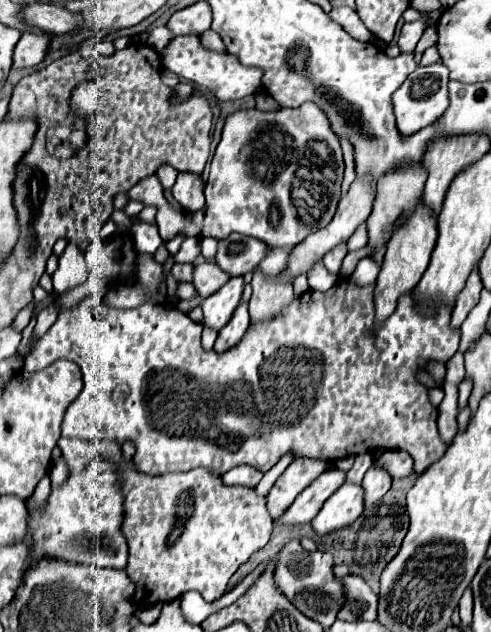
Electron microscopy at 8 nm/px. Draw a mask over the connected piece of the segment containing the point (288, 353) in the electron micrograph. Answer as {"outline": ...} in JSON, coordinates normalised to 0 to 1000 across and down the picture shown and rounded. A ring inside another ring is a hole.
{"outline":[[[263,369],[230,372],[222,381],[214,381],[210,397],[198,403],[198,410],[189,407],[189,394],[177,394],[173,403],[177,403],[177,413],[181,413],[185,426],[222,429],[226,435],[242,435],[242,441],[251,435],[255,448],[287,451],[291,457],[299,457],[303,473],[299,473],[299,479],[291,479],[291,483],[283,483],[275,489],[230,489],[230,486],[214,486],[214,483],[181,483],[185,476],[177,473],[173,479],[161,479],[149,489],[124,492],[116,508],[100,517],[100,524],[88,533],[79,533],[79,546],[71,546],[71,552],[63,552],[63,565],[55,565],[55,571],[49,574],[49,584],[59,590],[84,587],[84,584],[100,581],[104,574],[112,574],[116,568],[145,568],[145,571],[153,571],[165,581],[169,616],[165,616],[161,628],[153,634],[145,634],[145,641],[136,644],[136,650],[128,657],[128,669],[124,669],[128,691],[157,691],[157,695],[181,695],[181,698],[234,698],[238,704],[251,704],[251,701],[263,698],[263,701],[275,704],[275,720],[271,720],[275,739],[283,745],[299,748],[299,752],[336,752],[336,748],[348,748],[348,745],[389,745],[397,739],[418,739],[418,742],[426,742],[438,752],[454,752],[454,748],[462,748],[466,742],[475,742],[483,736],[515,736],[519,742],[548,745],[572,726],[572,720],[580,720],[593,710],[609,714],[613,723],[642,723],[642,726],[658,726],[658,729],[686,729],[686,726],[703,726],[711,720],[752,717],[764,707],[833,714],[833,720],[845,726],[845,745],[857,748],[878,733],[898,726],[902,717],[910,714],[910,704],[898,698],[898,691],[890,685],[890,647],[874,638],[866,609],[853,609],[853,603],[845,600],[845,587],[870,568],[898,568],[906,574],[931,555],[931,549],[935,549],[935,524],[923,524],[914,517],[919,489],[898,489],[886,502],[866,502],[866,498],[857,498],[841,486],[841,470],[837,467],[821,467],[813,473],[813,483],[809,483],[804,495],[784,511],[764,511],[760,508],[760,498],[764,498],[764,489],[760,489],[760,451],[727,454],[723,448],[703,441],[703,445],[695,445],[695,464],[690,464],[690,448],[678,451],[662,464],[621,460],[617,467],[601,470],[601,476],[576,492],[576,498],[568,498],[564,505],[540,508],[540,511],[511,511],[511,517],[503,521],[503,527],[499,527],[499,533],[491,536],[487,546],[479,546],[466,555],[438,559],[438,555],[413,555],[413,549],[409,549],[409,524],[413,524],[409,511],[385,505],[385,498],[377,498],[373,492],[365,492],[356,486],[340,486],[336,479],[320,479],[312,473],[320,467],[320,460],[324,460],[324,448],[332,445],[332,419],[320,416],[312,403],[279,400]],[[246,603],[259,603],[263,625],[259,625],[255,638],[234,638],[230,628],[226,628],[226,619]],[[393,676],[418,676],[418,691],[393,688],[397,685]]]}

